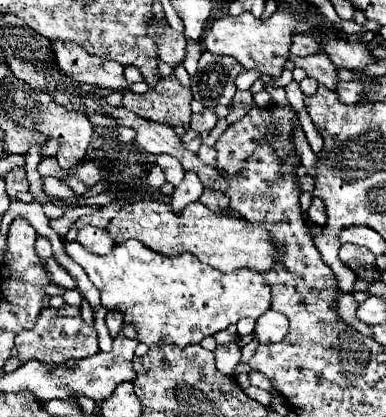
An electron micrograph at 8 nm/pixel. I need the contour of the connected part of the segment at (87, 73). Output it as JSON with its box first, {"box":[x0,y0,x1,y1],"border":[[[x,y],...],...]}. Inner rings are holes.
{"box":[51,39,129,89],"border":[[[53,39],[51,49],[59,71],[77,83],[89,83],[103,89],[125,89],[129,85],[123,77],[123,65],[119,67],[119,63],[89,55],[73,41]]]}

